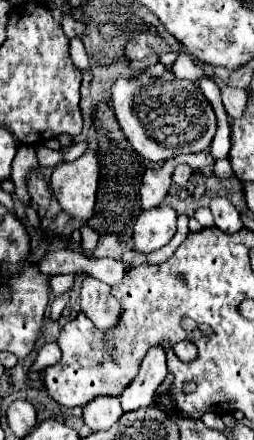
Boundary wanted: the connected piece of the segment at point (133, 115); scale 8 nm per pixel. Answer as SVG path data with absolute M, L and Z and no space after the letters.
M169 70L161 76L135 72L133 76L119 78L111 86L109 104L135 152L151 162L163 162L179 154L205 152L217 130L213 108L207 104L203 92L199 92L199 86L175 78Z

